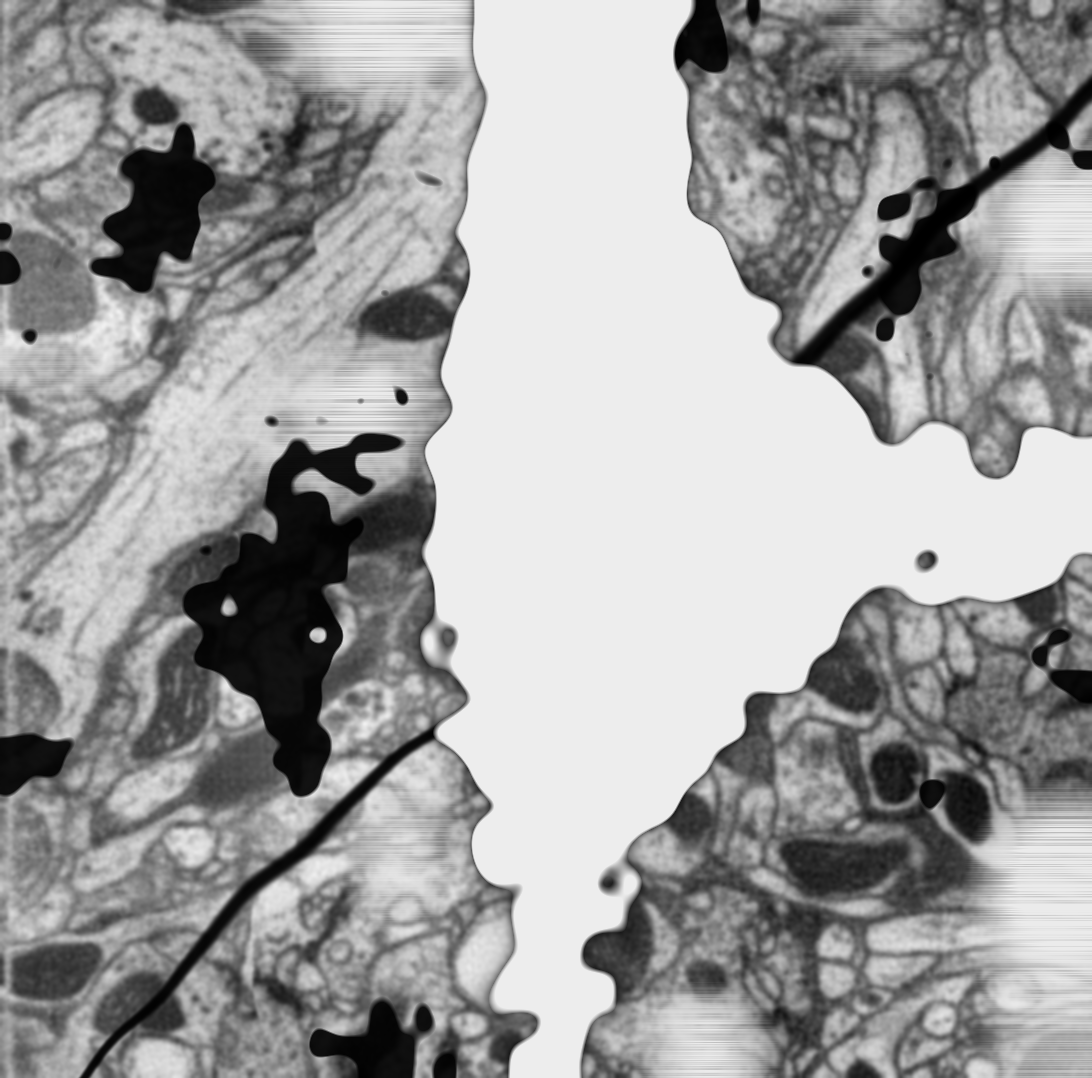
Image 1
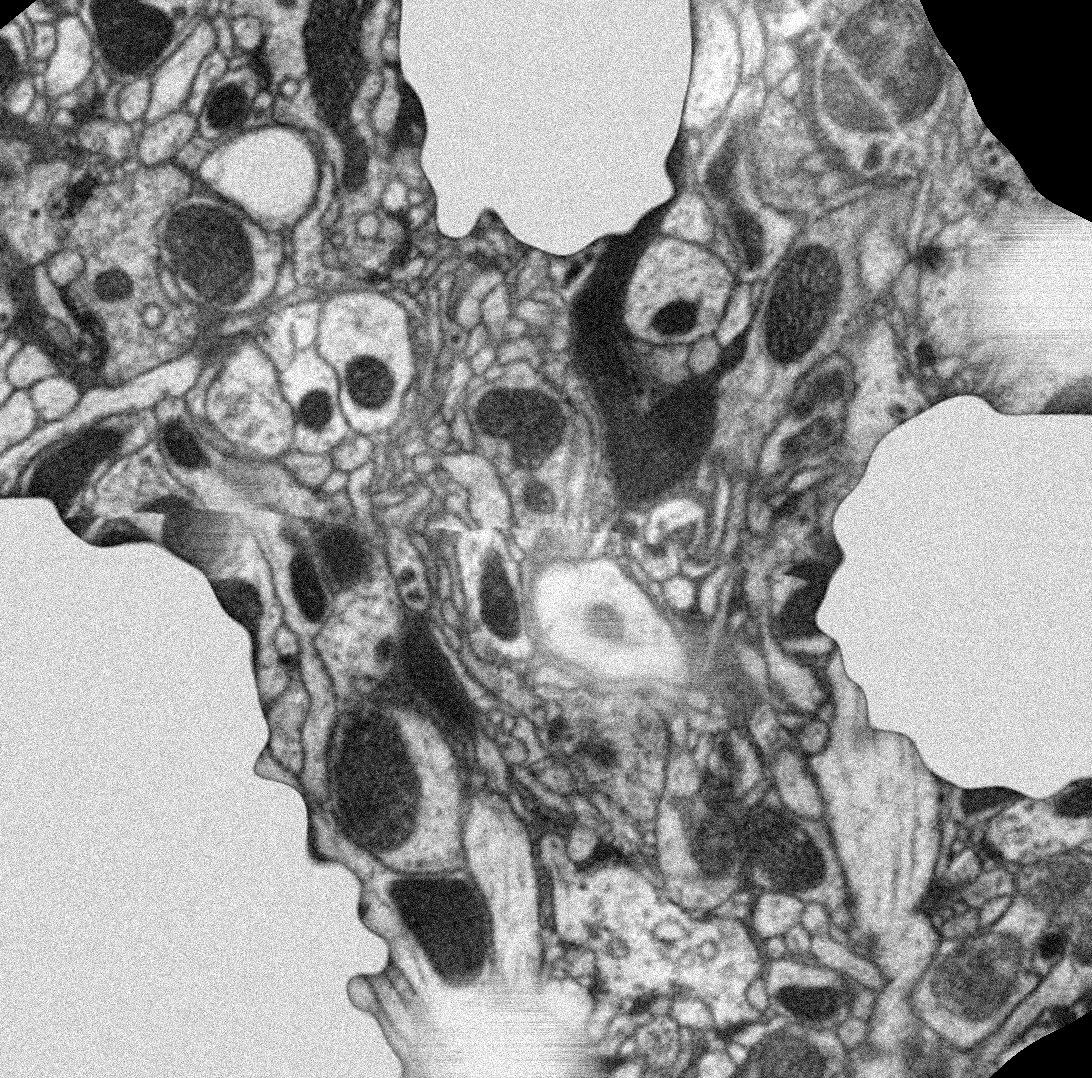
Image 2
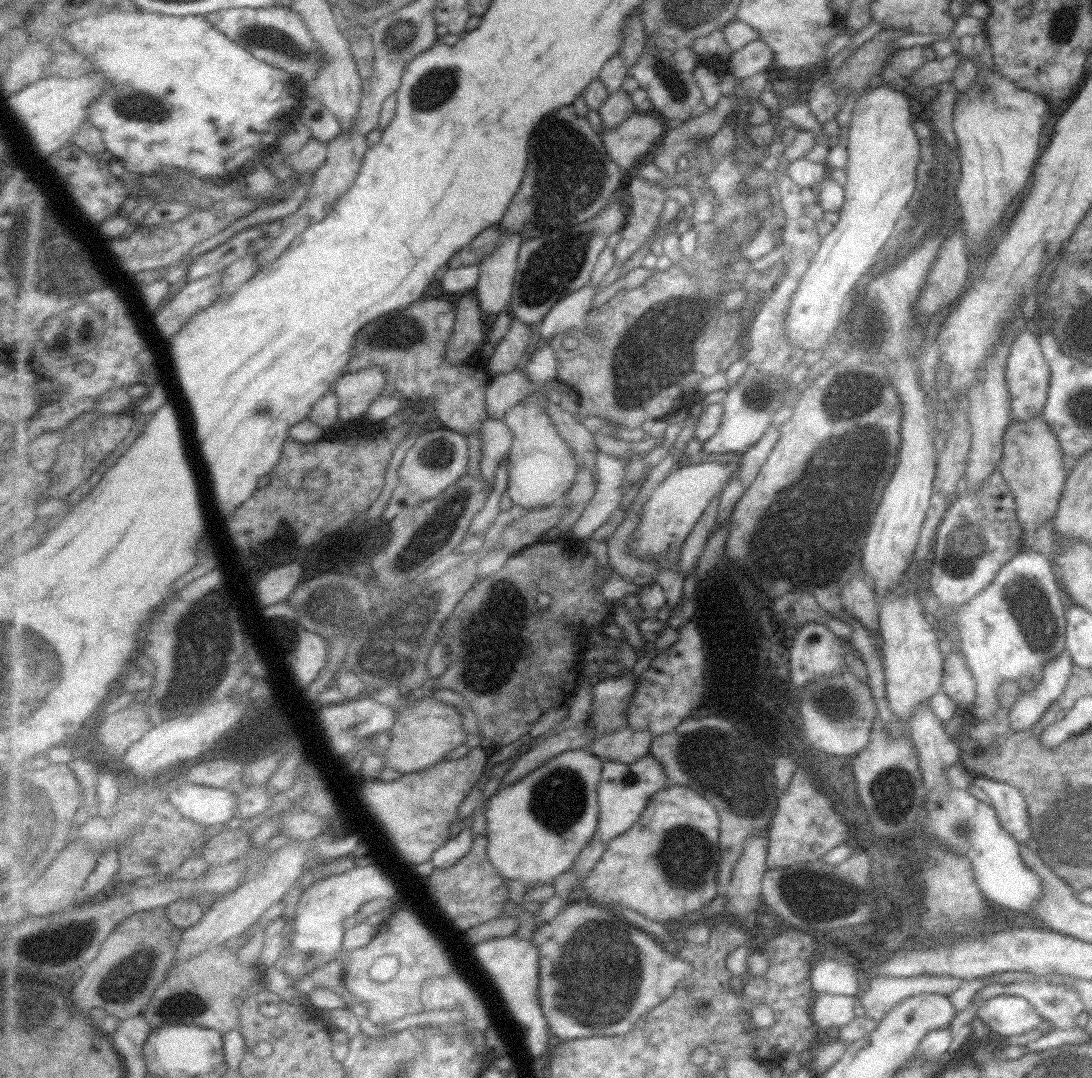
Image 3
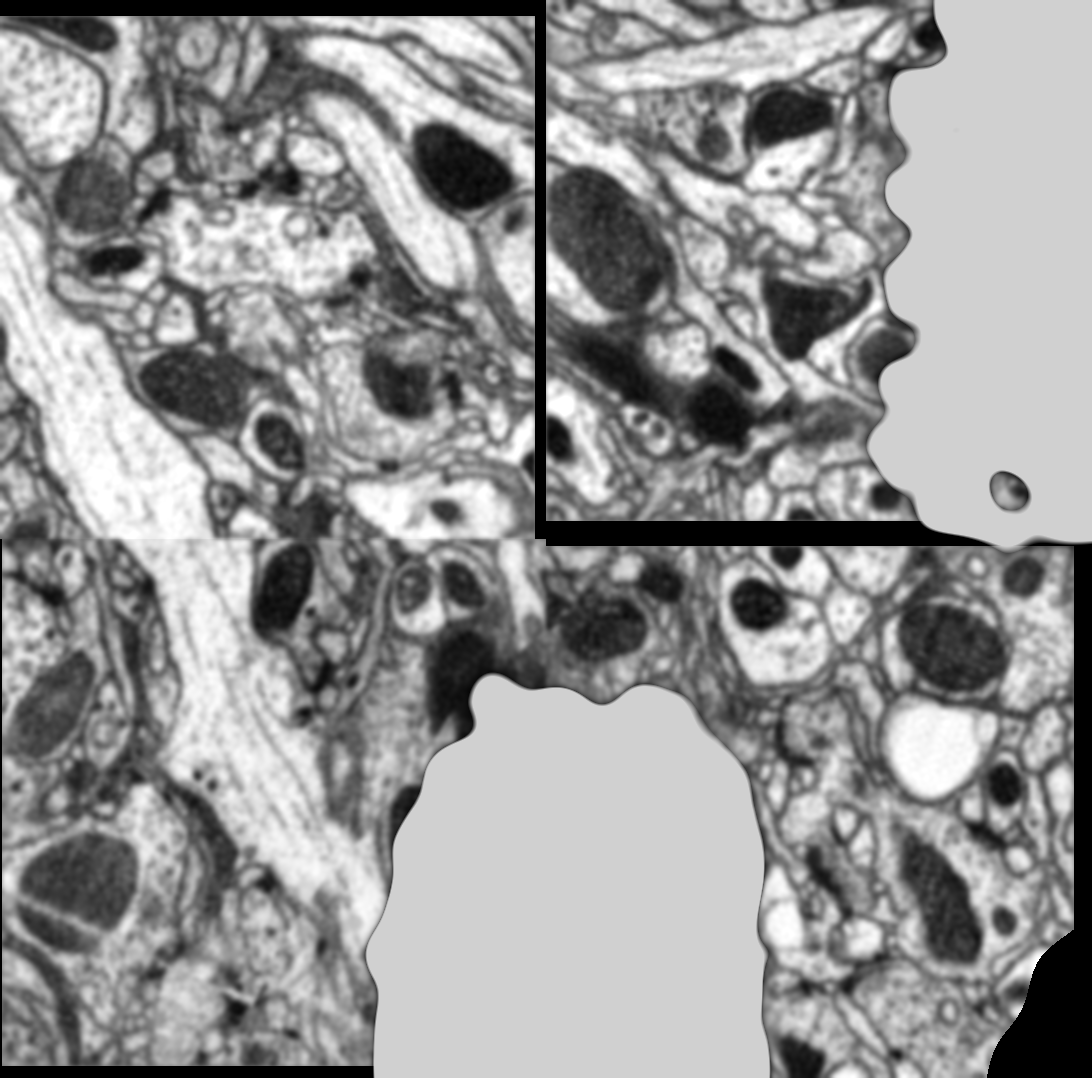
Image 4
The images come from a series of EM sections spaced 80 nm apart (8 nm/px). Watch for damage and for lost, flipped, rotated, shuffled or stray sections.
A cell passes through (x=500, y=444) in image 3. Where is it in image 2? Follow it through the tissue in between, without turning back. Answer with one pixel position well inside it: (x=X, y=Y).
(x=679, y=594)

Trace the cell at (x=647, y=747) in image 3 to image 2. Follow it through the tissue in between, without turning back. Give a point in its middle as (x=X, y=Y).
(x=353, y=451)

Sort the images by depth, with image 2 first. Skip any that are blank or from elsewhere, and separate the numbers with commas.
2, 4, 1, 3

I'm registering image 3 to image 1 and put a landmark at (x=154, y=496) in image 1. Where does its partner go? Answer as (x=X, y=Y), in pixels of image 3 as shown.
(x=175, y=460)

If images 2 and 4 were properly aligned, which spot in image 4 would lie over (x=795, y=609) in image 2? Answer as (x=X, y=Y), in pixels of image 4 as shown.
(x=300, y=579)

